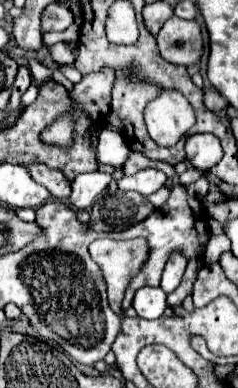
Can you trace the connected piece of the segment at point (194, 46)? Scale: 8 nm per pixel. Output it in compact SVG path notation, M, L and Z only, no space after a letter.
M171 16L161 32L157 34L157 44L161 40L161 56L171 64L195 64L203 56L201 28L195 20L181 20Z

